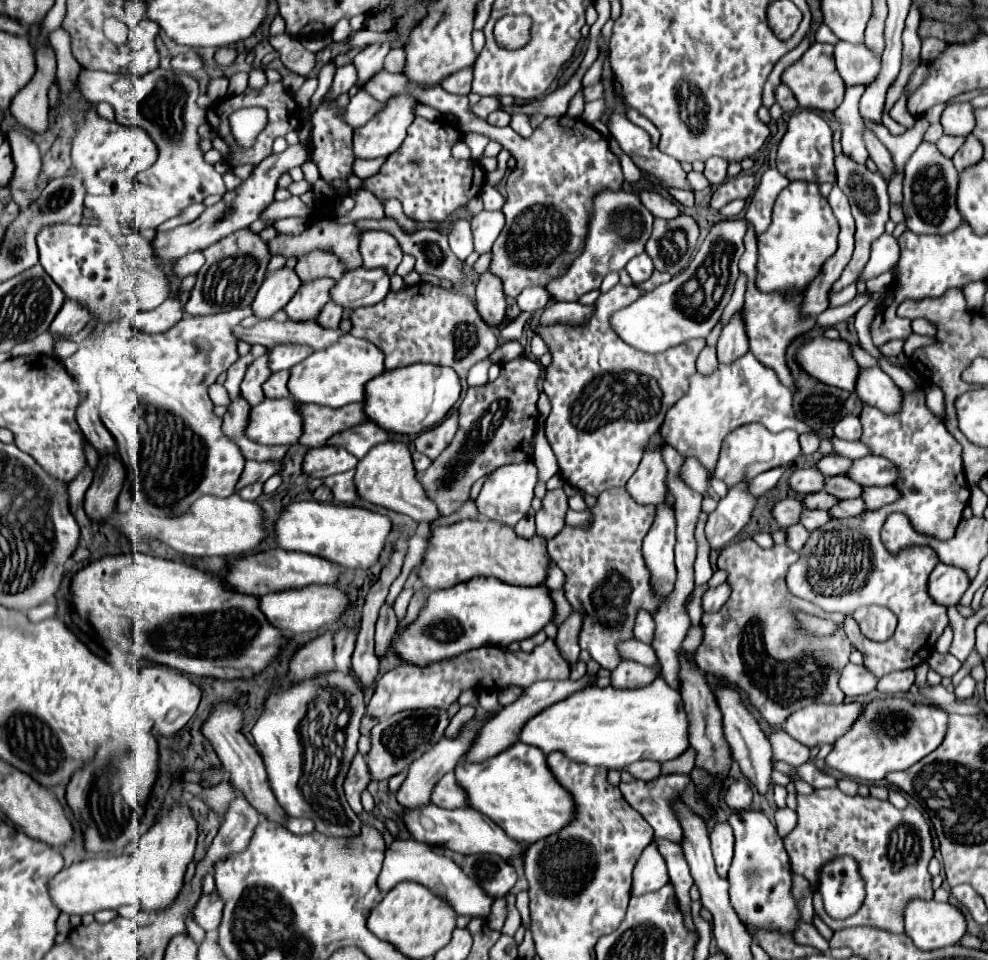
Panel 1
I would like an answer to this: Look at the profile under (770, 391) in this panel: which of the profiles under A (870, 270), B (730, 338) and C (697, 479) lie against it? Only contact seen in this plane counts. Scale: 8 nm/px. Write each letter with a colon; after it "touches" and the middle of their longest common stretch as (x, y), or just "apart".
A: apart
B: touches (735, 360)
C: touches (698, 460)

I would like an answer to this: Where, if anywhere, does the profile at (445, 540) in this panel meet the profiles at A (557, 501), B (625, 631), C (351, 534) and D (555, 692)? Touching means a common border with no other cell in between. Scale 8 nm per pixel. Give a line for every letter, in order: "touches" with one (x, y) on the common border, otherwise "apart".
A: touches (541, 536)
B: touches (547, 551)
C: apart
D: apart

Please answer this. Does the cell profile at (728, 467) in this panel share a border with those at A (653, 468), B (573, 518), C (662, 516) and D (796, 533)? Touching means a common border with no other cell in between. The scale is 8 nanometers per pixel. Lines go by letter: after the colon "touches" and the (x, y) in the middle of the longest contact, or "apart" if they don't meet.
A: apart
B: apart
C: apart
D: apart

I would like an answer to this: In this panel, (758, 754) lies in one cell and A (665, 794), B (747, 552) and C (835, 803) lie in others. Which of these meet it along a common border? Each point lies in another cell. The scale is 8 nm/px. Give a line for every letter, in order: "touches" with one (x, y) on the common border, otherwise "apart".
A: apart
B: touches (733, 688)
C: apart

